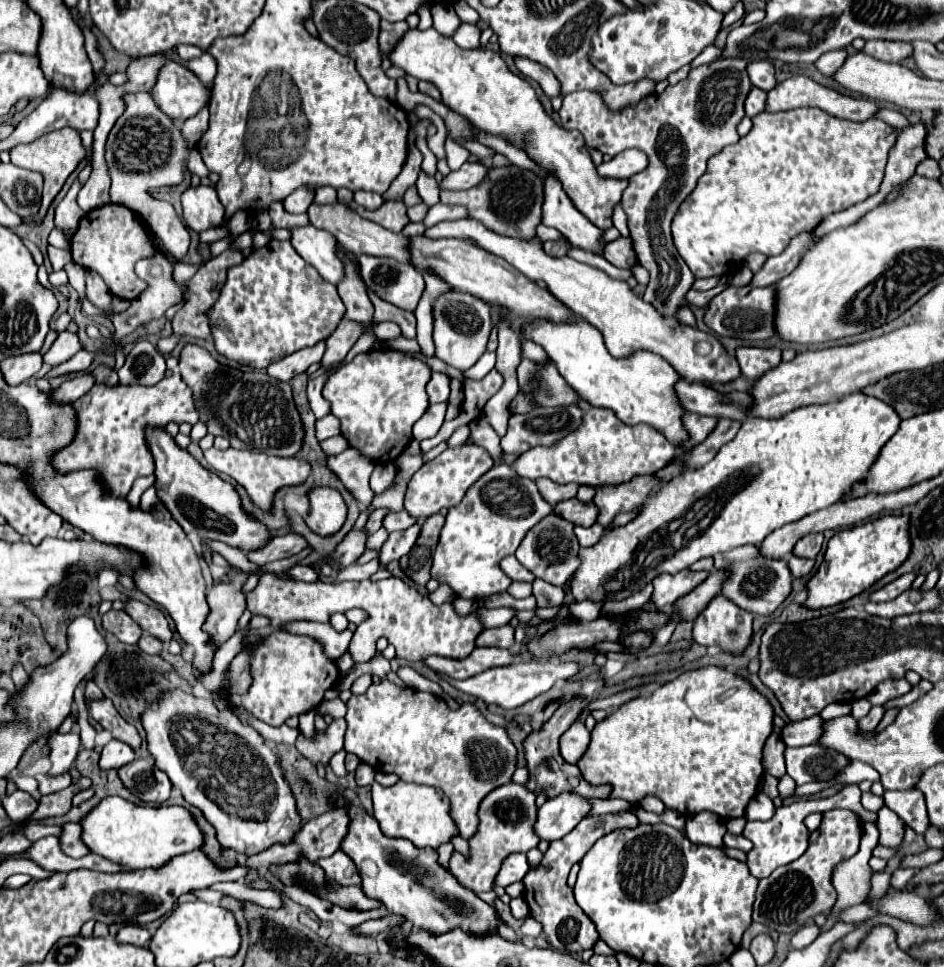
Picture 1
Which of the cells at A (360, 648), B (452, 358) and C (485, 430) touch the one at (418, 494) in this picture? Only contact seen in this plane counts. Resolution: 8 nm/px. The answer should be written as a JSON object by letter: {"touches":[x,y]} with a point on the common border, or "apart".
{"A":"apart","B":"apart","C":{"touches":[484,448]}}

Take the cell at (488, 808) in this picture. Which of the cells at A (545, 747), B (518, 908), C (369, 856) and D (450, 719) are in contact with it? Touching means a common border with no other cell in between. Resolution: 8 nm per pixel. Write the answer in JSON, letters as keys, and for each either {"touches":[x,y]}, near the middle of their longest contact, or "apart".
{"A":{"touches":[529,790]},"B":"apart","C":{"touches":[460,881]},"D":{"touches":[478,807]}}

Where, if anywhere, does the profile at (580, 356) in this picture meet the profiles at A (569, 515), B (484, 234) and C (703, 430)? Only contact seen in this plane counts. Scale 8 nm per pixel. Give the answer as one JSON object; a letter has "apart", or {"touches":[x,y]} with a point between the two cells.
{"A":"apart","B":{"touches":[631,354]},"C":{"touches":[686,429]}}

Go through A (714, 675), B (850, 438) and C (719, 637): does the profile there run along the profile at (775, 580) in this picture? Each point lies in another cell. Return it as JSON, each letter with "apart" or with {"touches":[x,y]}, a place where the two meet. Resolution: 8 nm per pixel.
{"A":"apart","B":{"touches":[733,548]},"C":{"touches":[736,605]}}

